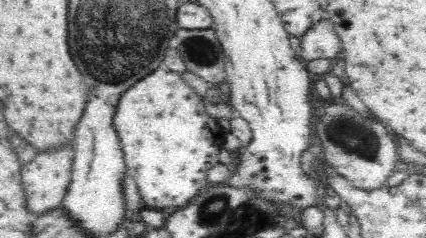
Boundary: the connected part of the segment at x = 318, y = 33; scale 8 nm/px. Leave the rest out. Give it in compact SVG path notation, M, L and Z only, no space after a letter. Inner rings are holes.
M323 19L315 23L295 41L299 57L305 61L314 59L335 59L341 54L340 37L335 33L333 24Z

